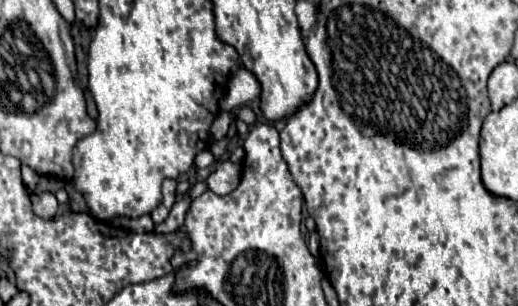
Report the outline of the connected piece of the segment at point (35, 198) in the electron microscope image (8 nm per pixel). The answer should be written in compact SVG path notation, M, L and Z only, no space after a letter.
M43 192L43 194L33 194L31 196L31 204L33 204L33 212L41 218L53 218L57 212L57 198L51 192Z

